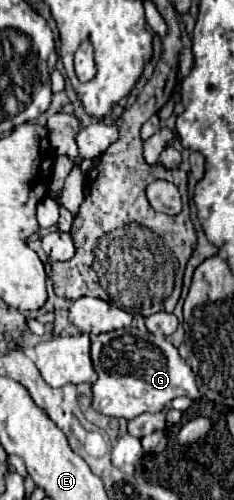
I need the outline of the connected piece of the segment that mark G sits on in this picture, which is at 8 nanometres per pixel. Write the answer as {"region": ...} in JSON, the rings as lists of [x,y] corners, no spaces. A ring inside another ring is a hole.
{"region":[[[139,321],[139,329],[117,329],[111,333],[101,333],[91,341],[91,359],[93,367],[97,373],[97,381],[91,383],[91,407],[103,415],[117,417],[117,419],[135,419],[143,413],[159,413],[165,407],[171,405],[175,397],[189,397],[189,399],[199,399],[199,391],[195,385],[195,377],[187,361],[177,353],[177,349],[165,339],[165,337],[153,337],[149,333],[143,333],[141,327],[143,323]]]}

